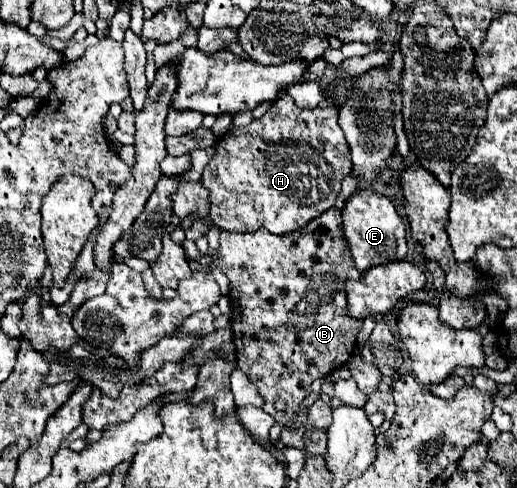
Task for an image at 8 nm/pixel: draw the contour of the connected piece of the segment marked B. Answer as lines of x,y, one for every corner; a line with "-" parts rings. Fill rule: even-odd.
330,207
322,217
314,217
314,221
308,221
306,227
302,227
298,233
286,233
286,235
274,235
266,229
258,229
254,233
220,233
220,247
218,255
202,255
194,241
186,239
182,243
186,257
204,265
204,267
216,267
220,269
228,281
230,281
230,327
234,333
234,345
236,345
236,359
230,361
206,361
198,371
198,383
190,391
190,401
194,405
200,405
204,401
210,401
214,405
214,415
224,417
224,413
234,413
234,397
230,391
230,371
242,369
246,377
258,387
260,395
264,397
264,411
274,415
278,423
284,423
294,413
298,413
300,403
310,393
310,385
318,377
326,377
332,371
344,367
350,357
354,355
354,343
356,335
362,327
362,321
352,319
346,311
346,293
344,283
354,275
354,279
360,277
354,263
350,261
346,241
342,237
340,229
340,211
336,207
-
276,399
286,401
286,409
280,413
274,409

